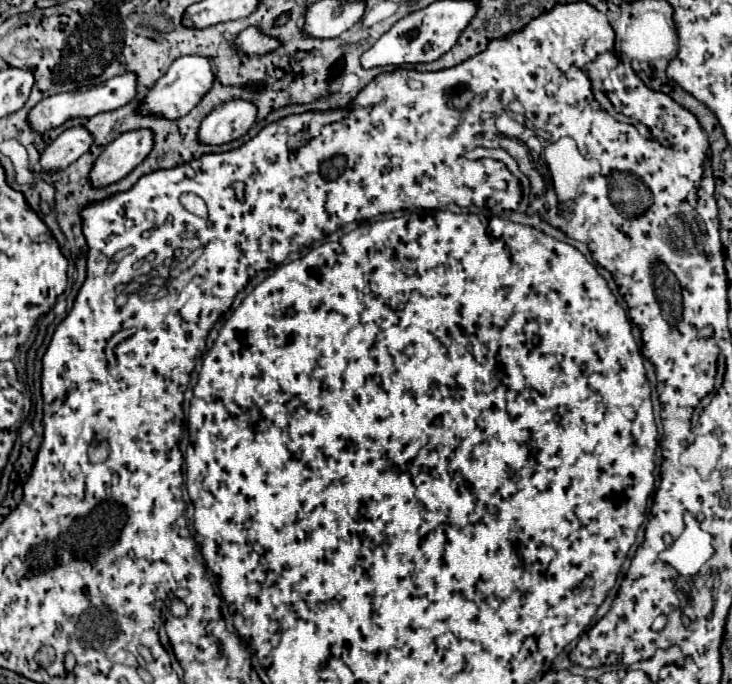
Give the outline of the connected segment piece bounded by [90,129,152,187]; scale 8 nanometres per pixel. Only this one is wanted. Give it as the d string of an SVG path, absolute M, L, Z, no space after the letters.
M146 129L122 133L100 153L90 171L92 187L106 187L124 179L152 149L152 133Z

